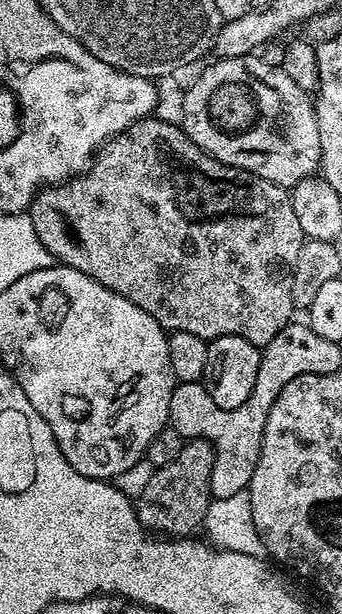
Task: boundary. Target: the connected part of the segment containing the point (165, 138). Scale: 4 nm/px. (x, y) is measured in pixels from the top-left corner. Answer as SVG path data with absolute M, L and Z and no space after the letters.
M157 116L143 117L134 121L124 133L111 138L98 153L95 154L91 166L85 173L63 181L60 185L49 185L35 194L35 201L29 210L33 227L41 243L48 249L54 260L60 265L68 265L71 269L89 275L101 287L129 299L141 311L145 311L164 330L176 333L189 331L198 337L213 338L221 335L237 335L249 339L249 343L264 347L287 325L292 324L291 313L296 312L293 303L293 271L297 267L297 255L301 255L304 243L301 223L297 223L297 214L293 212L290 192L277 183L269 183L269 179L261 179L249 171L241 171L213 159L189 135L177 125L163 122Z

